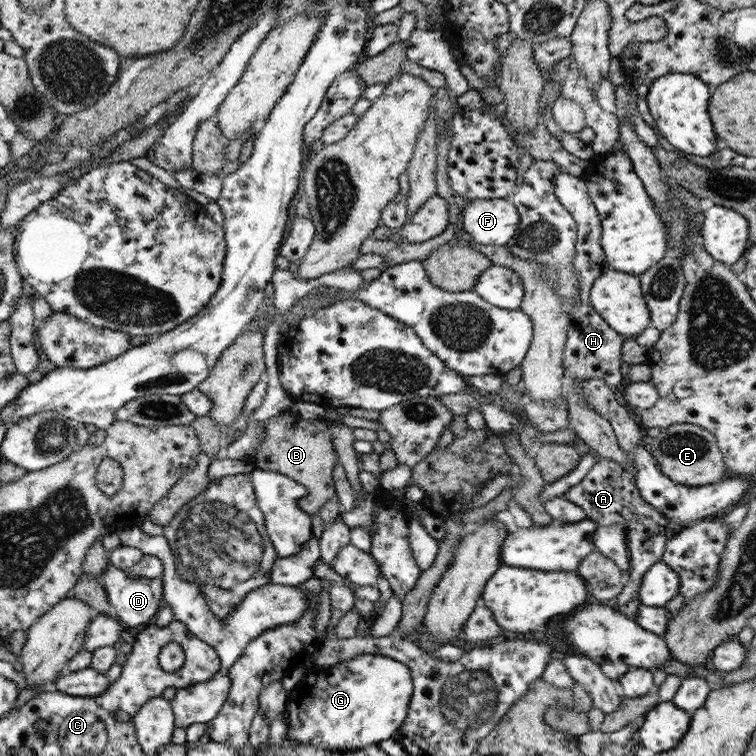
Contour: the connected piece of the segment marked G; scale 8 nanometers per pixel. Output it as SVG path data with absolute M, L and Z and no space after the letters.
M362 653L332 666L313 667L287 694L286 737L344 752L380 743L395 737L402 726L412 692L410 667L388 655Z

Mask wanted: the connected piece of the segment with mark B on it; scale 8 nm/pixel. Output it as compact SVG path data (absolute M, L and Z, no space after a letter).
M286 412L282 416L266 420L266 438L255 456L246 459L254 469L277 472L298 482L307 491L302 497L302 508L306 516L318 514L322 506L335 497L334 466L338 454L332 443L328 421L305 421L297 414Z

